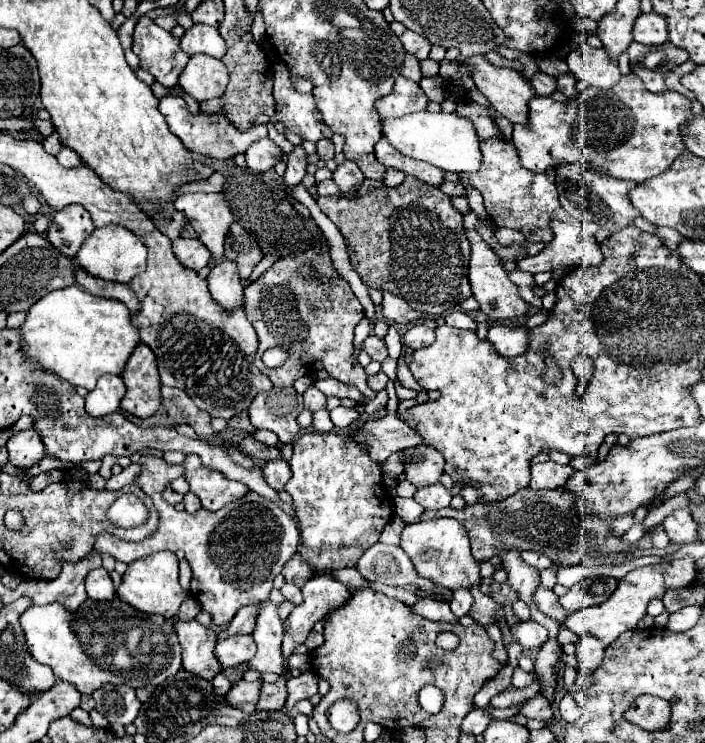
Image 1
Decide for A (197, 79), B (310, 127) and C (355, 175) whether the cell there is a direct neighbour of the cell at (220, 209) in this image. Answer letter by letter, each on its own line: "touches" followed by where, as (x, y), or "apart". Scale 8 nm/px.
A: apart
B: apart
C: apart

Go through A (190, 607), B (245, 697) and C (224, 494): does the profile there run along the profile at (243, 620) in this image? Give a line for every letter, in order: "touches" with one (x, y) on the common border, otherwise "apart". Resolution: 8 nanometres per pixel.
A: apart
B: apart
C: apart

